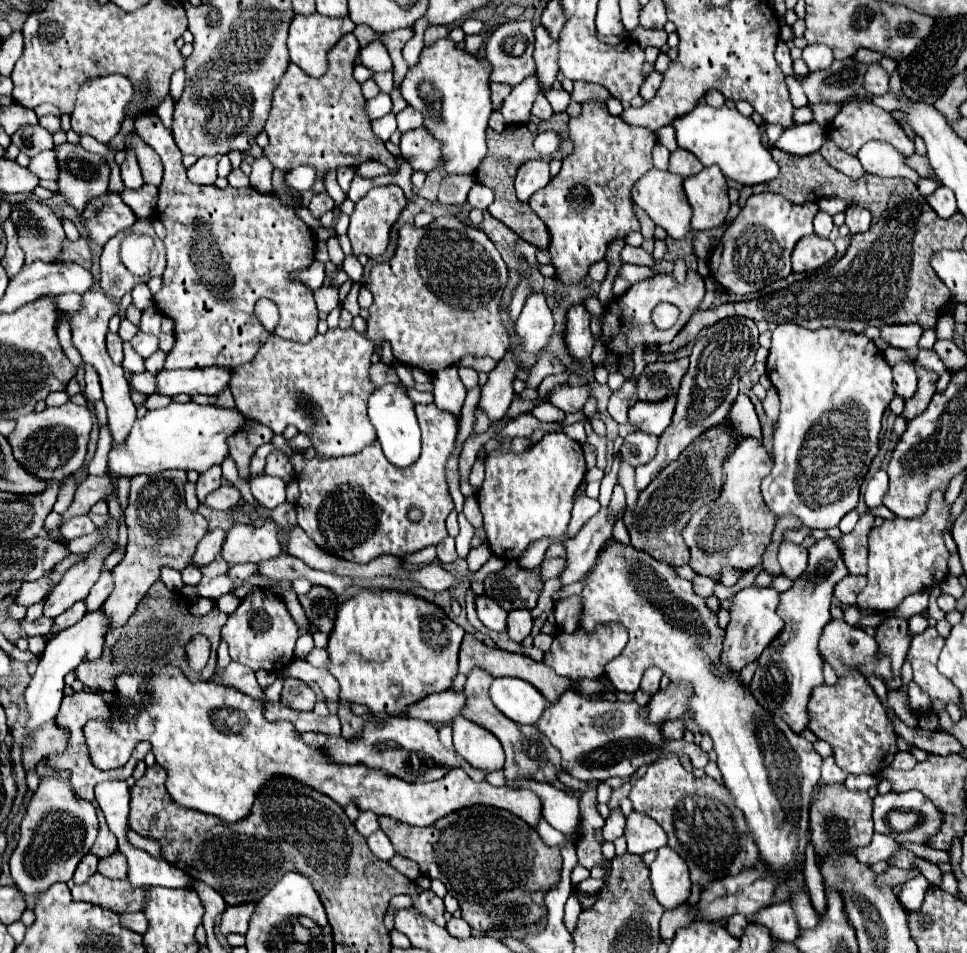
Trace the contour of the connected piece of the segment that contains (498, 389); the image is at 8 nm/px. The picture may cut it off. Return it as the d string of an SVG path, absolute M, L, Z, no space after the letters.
M507 352L505 358L497 362L497 368L493 372L489 372L489 380L481 388L481 398L479 398L477 410L485 412L491 422L501 420L513 400L515 392L513 392L511 382L515 378L517 364L519 362L513 358L513 354Z

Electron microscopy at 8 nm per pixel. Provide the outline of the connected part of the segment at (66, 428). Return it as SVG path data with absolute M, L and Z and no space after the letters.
M73 402L57 408L45 408L43 412L31 412L17 418L17 428L7 436L15 460L35 478L51 482L63 480L75 474L87 454L89 432L93 428L93 412L89 406L77 406Z

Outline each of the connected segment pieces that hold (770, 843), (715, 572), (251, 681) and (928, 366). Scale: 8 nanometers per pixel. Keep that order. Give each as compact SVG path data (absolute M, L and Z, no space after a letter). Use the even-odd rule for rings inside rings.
M611 540L603 544L601 554L593 566L593 570L587 574L585 586L581 590L581 620L579 628L581 632L595 632L601 624L617 622L627 628L629 642L625 650L607 662L605 674L615 686L615 690L635 694L639 690L641 676L649 668L663 670L665 676L669 676L671 682L689 682L693 688L693 694L687 702L687 714L689 722L693 722L701 734L711 736L713 748L717 752L717 766L723 776L723 784L731 792L737 808L743 812L745 822L749 826L749 832L759 848L759 856L763 864L767 864L767 874L777 878L779 886L789 888L787 902L795 910L799 930L811 930L819 924L819 914L815 912L809 892L805 888L805 874L803 874L803 862L805 862L805 848L809 844L807 832L809 832L809 800L821 780L821 756L813 750L811 742L795 734L785 720L775 718L771 712L765 712L765 708L753 698L753 692L747 684L739 680L737 672L727 672L725 678L719 674L719 666L723 666L721 660L721 648L725 640L725 630L719 628L717 612L707 606L707 598L697 596L693 592L693 586L689 580L679 578L673 566L663 564L655 560L653 556L633 548L631 544L621 544L617 540Z
M741 440L733 454L723 462L725 482L717 500L705 504L683 528L683 540L691 552L689 566L697 574L719 582L725 566L747 572L761 562L761 554L769 544L775 526L773 514L759 492L761 480L771 472L771 466L773 458L755 440Z
M231 662L231 664L225 668L225 672L223 672L223 674L215 674L213 680L215 680L217 684L235 686L235 688L239 688L241 692L249 694L251 698L265 702L265 692L263 692L261 686L257 684L255 672L253 672L251 668L245 668L245 666L241 666L241 664L237 664L237 662Z
M919 350L915 362L917 362L919 366L923 366L925 370L931 370L931 372L935 372L935 374L939 374L939 376L947 370L945 364L941 362L941 358L939 358L933 350Z

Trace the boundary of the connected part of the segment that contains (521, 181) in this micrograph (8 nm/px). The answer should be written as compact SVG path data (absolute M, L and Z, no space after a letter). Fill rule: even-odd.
M531 160L525 162L515 178L515 190L517 190L517 198L527 202L537 190L545 188L551 180L549 174L549 162L547 160Z

